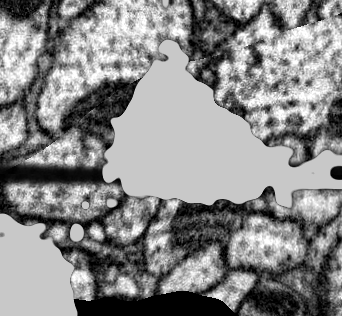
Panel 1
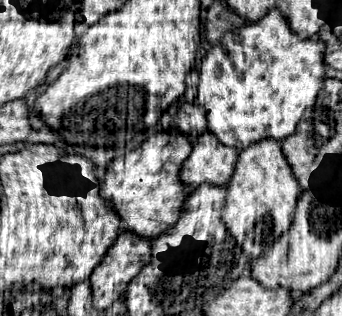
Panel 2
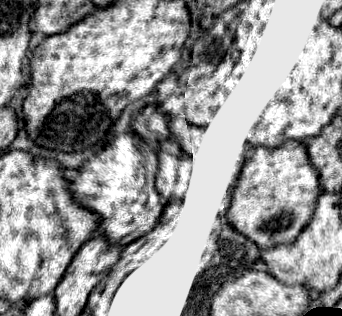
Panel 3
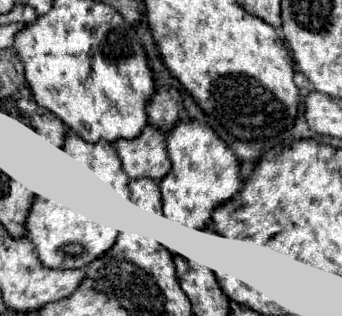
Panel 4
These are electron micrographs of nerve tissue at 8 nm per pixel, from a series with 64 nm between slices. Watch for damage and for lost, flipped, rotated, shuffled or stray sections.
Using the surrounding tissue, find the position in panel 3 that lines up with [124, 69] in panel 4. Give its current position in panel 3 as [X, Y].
[200, 71]

